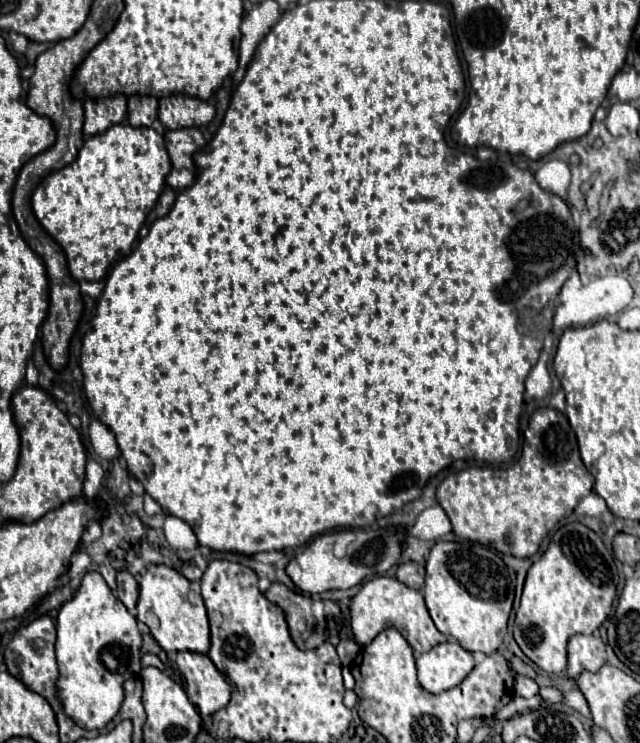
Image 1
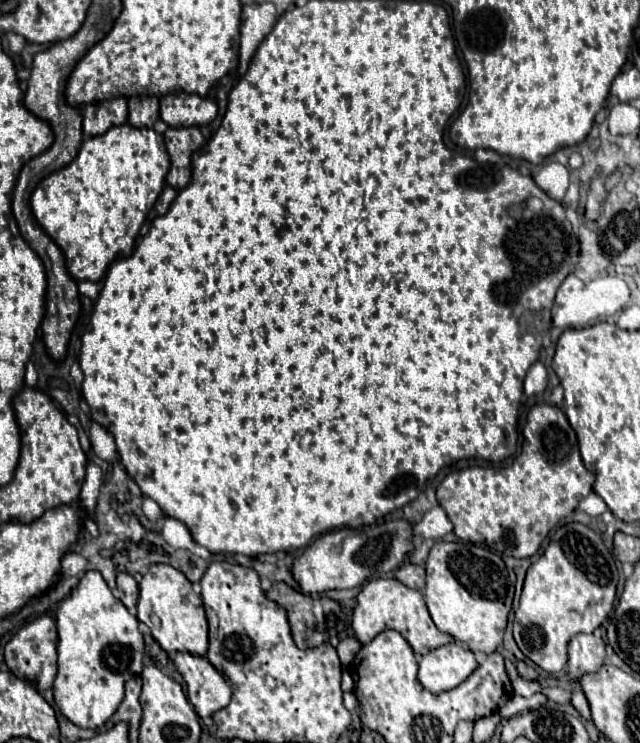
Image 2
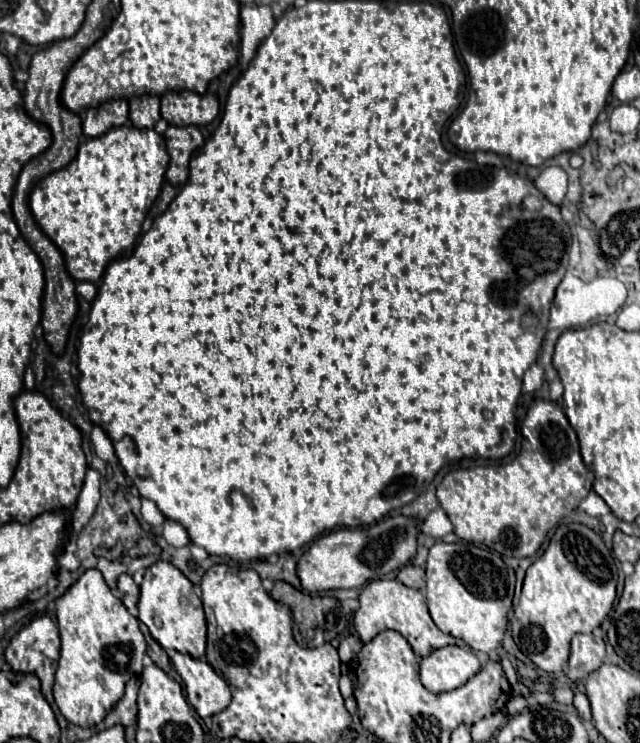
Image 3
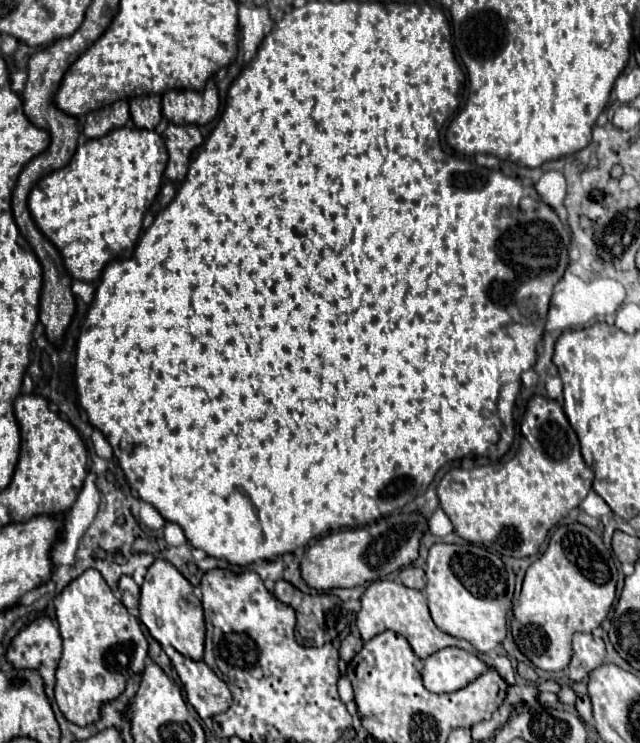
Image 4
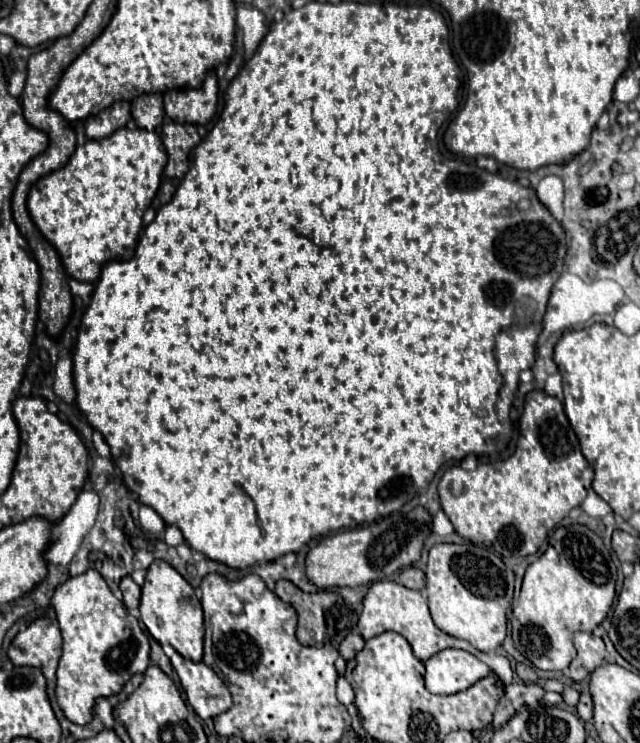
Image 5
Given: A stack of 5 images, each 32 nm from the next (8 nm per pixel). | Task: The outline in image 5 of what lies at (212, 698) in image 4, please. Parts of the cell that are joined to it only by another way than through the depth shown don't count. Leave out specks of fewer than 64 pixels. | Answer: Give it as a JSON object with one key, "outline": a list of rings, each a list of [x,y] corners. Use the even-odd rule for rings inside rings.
{"outline":[[[164,646],[164,652],[180,678],[188,704],[202,720],[214,718],[232,706],[232,694],[226,684],[204,662],[182,658],[172,646]]]}

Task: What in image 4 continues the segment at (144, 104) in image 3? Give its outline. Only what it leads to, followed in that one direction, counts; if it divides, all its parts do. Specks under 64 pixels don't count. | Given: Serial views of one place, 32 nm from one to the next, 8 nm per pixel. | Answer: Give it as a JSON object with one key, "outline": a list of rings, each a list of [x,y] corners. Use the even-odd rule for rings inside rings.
{"outline":[[[144,94],[144,96],[130,100],[130,114],[138,128],[154,130],[162,120],[162,96]]]}

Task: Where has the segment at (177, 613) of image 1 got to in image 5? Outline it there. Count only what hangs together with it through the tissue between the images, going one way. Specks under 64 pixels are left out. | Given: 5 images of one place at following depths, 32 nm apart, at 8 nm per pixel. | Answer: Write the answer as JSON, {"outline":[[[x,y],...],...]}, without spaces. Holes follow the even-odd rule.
{"outline":[[[154,560],[148,568],[146,582],[142,586],[140,620],[148,632],[164,646],[172,646],[178,654],[192,662],[202,660],[202,640],[204,640],[204,614],[194,588],[164,560]]]}

